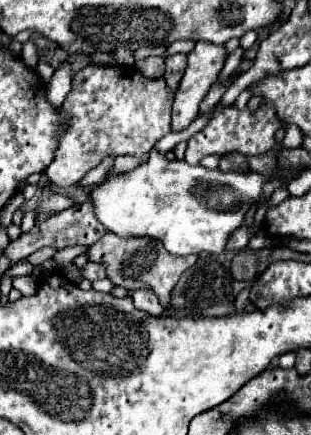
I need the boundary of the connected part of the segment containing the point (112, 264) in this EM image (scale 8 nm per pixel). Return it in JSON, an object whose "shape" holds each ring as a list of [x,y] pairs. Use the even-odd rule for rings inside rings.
{"shape":[[[106,233],[98,243],[94,243],[92,247],[88,247],[86,251],[88,255],[88,261],[94,261],[94,263],[102,263],[106,267],[106,275],[108,279],[114,283],[114,285],[120,285],[128,291],[134,291],[134,289],[152,289],[156,291],[158,299],[162,301],[162,305],[166,307],[166,315],[170,317],[184,317],[184,315],[192,315],[195,317],[221,317],[234,313],[235,305],[233,302],[223,304],[218,303],[202,311],[194,311],[194,313],[188,313],[188,311],[176,311],[170,307],[170,291],[174,289],[176,281],[180,279],[180,275],[192,267],[198,259],[198,255],[186,255],[186,257],[176,257],[176,255],[170,255],[162,243],[158,243],[156,239],[146,239],[146,237],[134,237],[134,239],[122,239],[120,235],[114,235],[114,233]]]}

